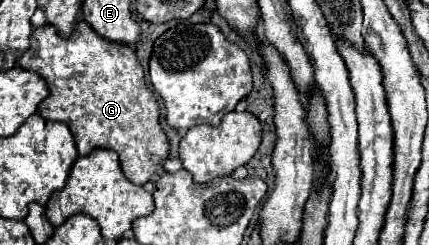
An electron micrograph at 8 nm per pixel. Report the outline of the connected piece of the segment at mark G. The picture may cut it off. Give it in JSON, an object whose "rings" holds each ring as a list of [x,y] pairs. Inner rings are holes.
{"rings":[[[80,21],[72,33],[72,37],[62,39],[52,25],[44,25],[34,29],[30,37],[30,49],[18,59],[18,65],[38,73],[50,87],[50,97],[44,99],[38,107],[40,115],[50,121],[62,121],[70,127],[76,139],[76,147],[80,157],[90,155],[94,149],[112,149],[120,157],[120,167],[128,181],[134,185],[148,183],[162,167],[162,161],[168,159],[170,143],[166,133],[160,127],[160,107],[154,93],[146,87],[144,69],[136,59],[136,53],[126,45],[108,45],[108,41],[100,41],[84,21]]]}

